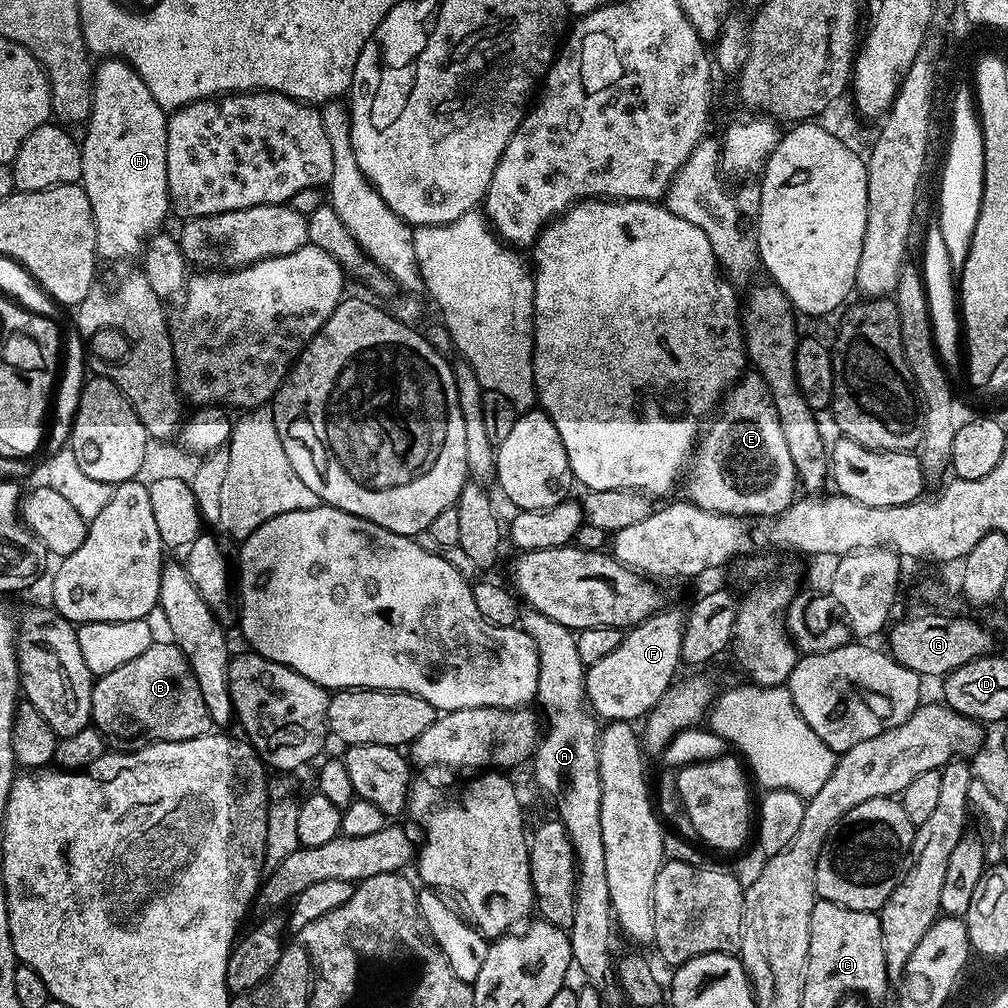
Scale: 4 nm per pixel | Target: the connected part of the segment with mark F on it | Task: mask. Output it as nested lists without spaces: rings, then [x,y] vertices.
[[[668,606],[664,611],[645,617],[639,624],[629,627],[623,633],[619,646],[610,652],[600,662],[587,667],[584,677],[585,699],[595,715],[606,722],[629,723],[643,719],[651,712],[653,706],[661,700],[662,694],[677,677],[676,670],[681,665],[682,638],[684,637],[684,622],[686,616],[674,606]]]

